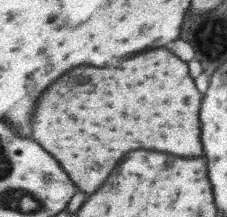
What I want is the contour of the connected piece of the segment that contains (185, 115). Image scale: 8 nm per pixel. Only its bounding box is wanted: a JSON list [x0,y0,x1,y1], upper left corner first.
[31,49,203,193]

